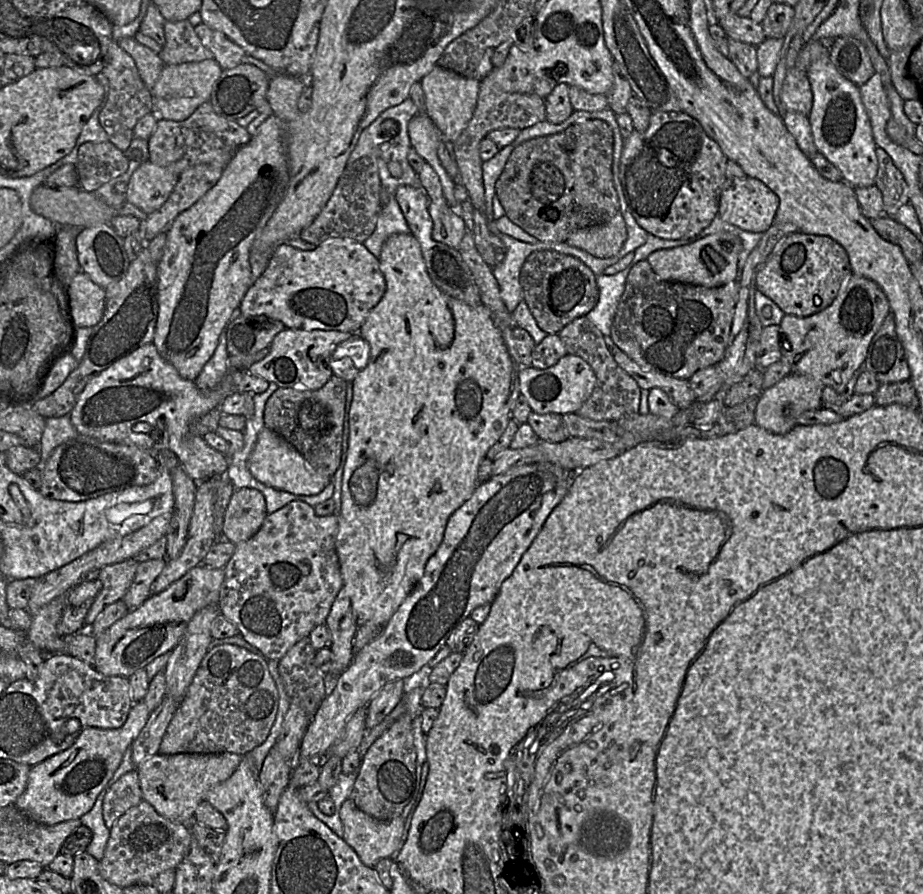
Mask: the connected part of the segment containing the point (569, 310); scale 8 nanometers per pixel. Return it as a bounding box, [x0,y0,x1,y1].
[519,250,599,334]

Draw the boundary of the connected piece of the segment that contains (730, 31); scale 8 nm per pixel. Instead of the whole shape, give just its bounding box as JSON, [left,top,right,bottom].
[717,14,767,47]

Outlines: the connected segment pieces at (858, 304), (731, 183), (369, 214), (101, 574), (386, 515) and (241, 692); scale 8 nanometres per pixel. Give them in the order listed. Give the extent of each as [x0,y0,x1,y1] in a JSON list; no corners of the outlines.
[[779,274,889,393],[718,178,779,233],[299,157,381,246],[85,558,137,631],[335,233,522,626],[159,644,279,755]]

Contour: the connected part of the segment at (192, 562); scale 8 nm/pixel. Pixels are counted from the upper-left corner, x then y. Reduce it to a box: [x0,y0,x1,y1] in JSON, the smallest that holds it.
[151,479,219,594]

